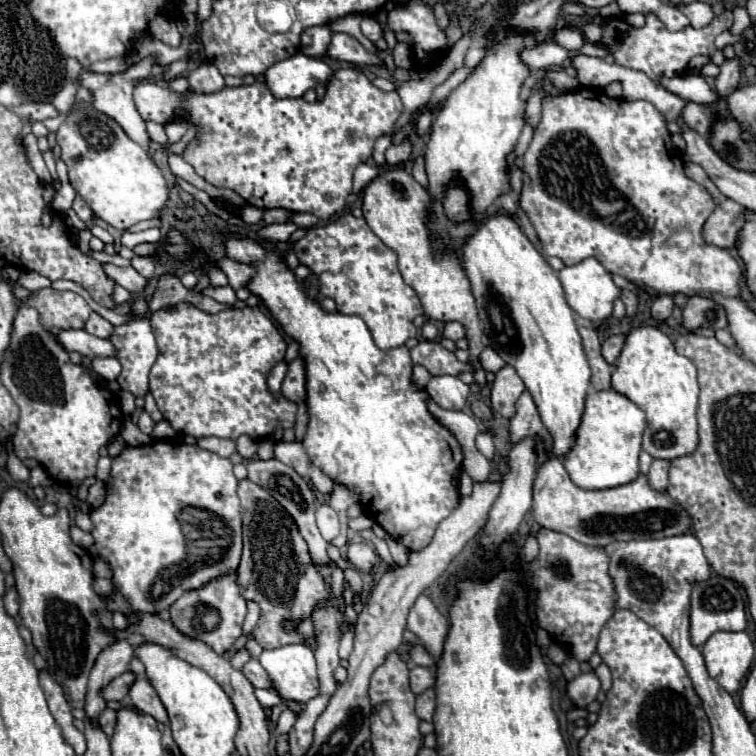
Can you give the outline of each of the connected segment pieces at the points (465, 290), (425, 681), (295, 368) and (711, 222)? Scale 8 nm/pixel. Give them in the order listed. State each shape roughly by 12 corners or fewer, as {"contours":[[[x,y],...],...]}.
{"contours":[[[402,168],[362,190],[372,232],[424,314],[466,326],[482,350],[470,282],[454,250],[434,260],[430,196]],[[410,668],[410,686],[414,694],[432,688],[434,670]],[[300,358],[288,364],[282,396],[304,402],[306,382]],[[720,202],[702,228],[710,246],[730,248],[744,208]]]}

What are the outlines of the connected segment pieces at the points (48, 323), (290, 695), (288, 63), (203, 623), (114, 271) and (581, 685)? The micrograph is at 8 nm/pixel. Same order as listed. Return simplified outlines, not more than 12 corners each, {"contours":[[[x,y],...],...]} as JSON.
{"contours":[[[54,288],[24,304],[48,330],[82,330],[92,312],[80,294]],[[306,644],[264,650],[258,660],[284,700],[318,696]],[[302,52],[266,70],[274,98],[300,98],[328,82],[326,62]],[[236,572],[170,606],[180,632],[224,654],[242,634]],[[104,264],[116,284],[130,294],[142,294],[148,280],[132,266]],[[580,674],[570,680],[566,694],[584,708],[596,698],[600,680]]]}

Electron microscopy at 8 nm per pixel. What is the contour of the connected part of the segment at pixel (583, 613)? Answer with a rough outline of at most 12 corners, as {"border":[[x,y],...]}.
{"border":[[542,528],[538,624],[578,662],[614,614],[602,548]]}

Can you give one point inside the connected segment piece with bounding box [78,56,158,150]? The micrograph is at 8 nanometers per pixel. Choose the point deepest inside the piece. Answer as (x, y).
(111, 93)

